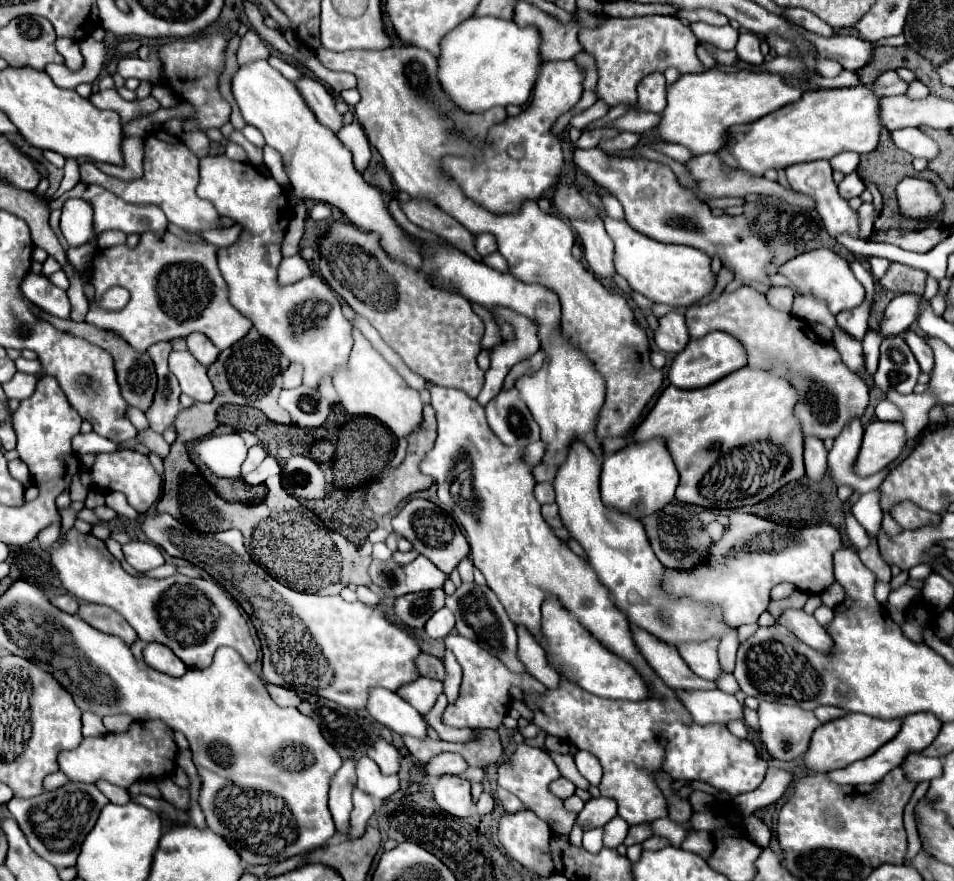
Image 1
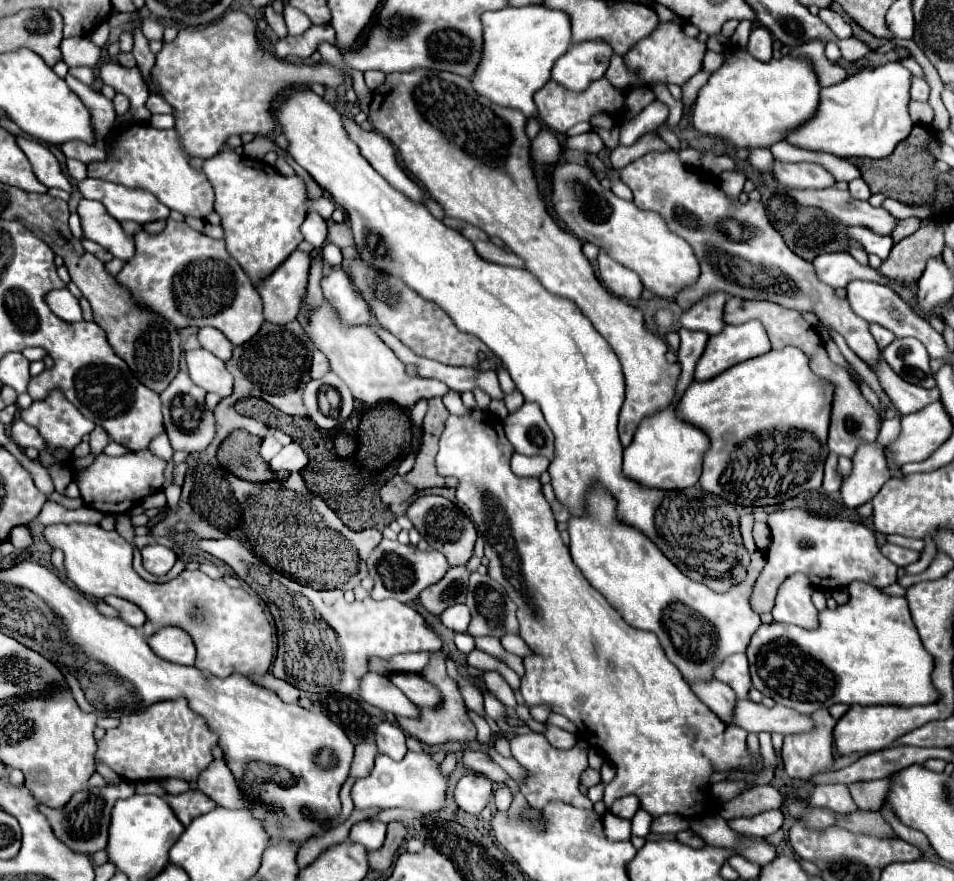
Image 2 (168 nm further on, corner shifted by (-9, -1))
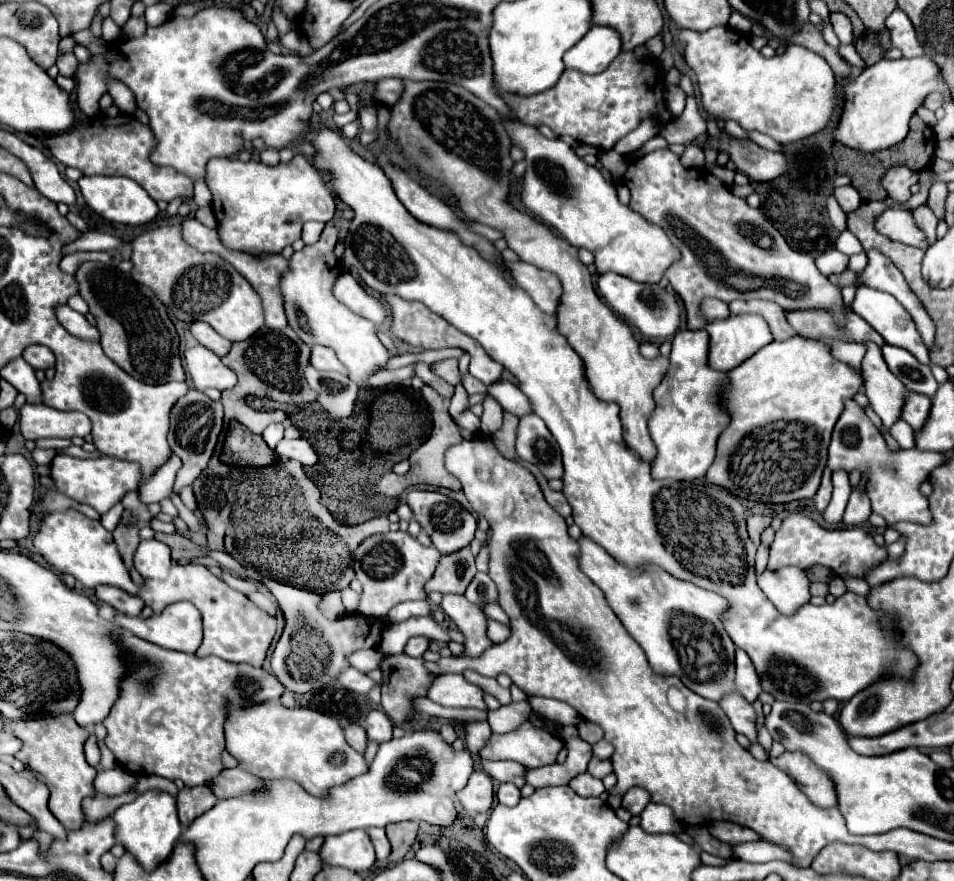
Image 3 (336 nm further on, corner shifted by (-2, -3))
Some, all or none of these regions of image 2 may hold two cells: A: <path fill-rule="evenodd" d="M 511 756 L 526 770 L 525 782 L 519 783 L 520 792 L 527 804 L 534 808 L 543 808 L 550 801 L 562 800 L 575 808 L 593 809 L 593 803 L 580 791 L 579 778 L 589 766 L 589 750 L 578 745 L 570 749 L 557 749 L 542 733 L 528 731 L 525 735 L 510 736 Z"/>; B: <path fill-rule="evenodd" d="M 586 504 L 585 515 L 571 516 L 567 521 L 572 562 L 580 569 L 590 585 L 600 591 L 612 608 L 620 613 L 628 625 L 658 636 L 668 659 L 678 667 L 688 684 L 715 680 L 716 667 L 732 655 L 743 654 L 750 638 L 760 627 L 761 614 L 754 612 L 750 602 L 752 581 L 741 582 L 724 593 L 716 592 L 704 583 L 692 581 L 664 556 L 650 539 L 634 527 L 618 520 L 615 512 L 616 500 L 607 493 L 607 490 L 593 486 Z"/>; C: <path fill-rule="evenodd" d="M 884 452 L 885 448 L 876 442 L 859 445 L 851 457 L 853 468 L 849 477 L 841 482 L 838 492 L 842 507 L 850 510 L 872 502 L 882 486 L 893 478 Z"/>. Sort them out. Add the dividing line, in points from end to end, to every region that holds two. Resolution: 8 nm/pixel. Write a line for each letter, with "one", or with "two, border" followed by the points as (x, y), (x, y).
A: one
B: one
C: one

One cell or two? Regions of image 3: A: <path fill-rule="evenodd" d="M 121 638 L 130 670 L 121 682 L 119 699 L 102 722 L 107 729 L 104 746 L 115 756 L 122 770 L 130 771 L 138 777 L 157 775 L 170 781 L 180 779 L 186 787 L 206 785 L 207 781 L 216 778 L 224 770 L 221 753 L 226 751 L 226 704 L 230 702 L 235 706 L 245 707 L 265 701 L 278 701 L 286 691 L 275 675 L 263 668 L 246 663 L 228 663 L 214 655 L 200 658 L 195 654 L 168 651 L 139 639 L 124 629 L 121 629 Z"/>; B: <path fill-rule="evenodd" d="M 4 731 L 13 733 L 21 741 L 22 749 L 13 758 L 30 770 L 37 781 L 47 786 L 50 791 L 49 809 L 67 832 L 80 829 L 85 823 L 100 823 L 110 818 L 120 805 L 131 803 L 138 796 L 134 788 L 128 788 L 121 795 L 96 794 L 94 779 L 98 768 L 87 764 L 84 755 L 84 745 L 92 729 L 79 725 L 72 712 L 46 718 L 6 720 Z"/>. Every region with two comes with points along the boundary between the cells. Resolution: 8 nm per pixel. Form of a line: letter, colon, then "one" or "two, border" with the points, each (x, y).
A: one
B: two, border (96, 794), (88, 795), (81, 801), (81, 811), (85, 822)

